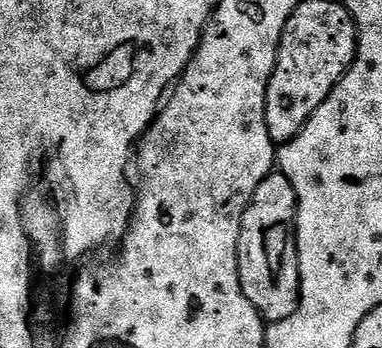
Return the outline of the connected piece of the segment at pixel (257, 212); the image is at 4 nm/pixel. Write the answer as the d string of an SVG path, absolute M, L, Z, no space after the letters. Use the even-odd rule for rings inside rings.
M271 175L267 179L263 179L263 183L259 183L255 187L255 195L251 195L251 203L243 215L243 223L239 231L239 255L237 256L237 262L239 263L239 283L243 287L243 295L247 295L247 299L261 312L266 322L272 323L274 321L282 321L296 311L297 304L301 298L299 251L297 250L297 196L295 195L295 187L291 187L291 183L287 178L280 175Z

